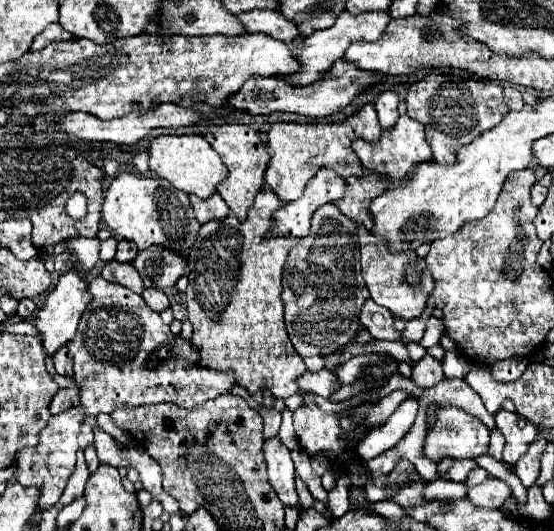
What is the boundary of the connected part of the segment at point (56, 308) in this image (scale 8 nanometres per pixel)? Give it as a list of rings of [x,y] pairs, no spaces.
[[[70,269],[60,275],[54,291],[50,291],[50,295],[44,301],[44,307],[36,315],[36,327],[42,333],[42,345],[48,355],[54,355],[64,343],[74,339],[80,315],[84,313],[90,299],[92,299],[92,295],[88,293],[88,283],[84,277],[80,277],[80,273],[76,269]]]

